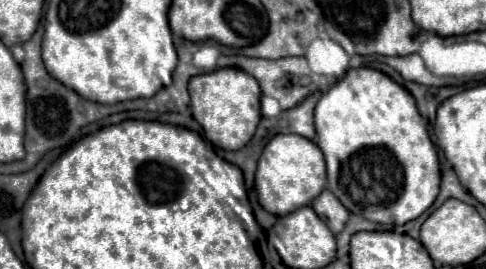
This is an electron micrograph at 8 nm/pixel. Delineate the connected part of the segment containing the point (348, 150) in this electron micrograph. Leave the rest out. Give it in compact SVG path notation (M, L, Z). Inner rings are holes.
M366 66L350 68L348 74L318 100L314 126L316 144L326 158L328 190L332 190L352 214L380 224L406 224L434 204L440 188L440 162L426 120L420 116L412 94L384 72Z

